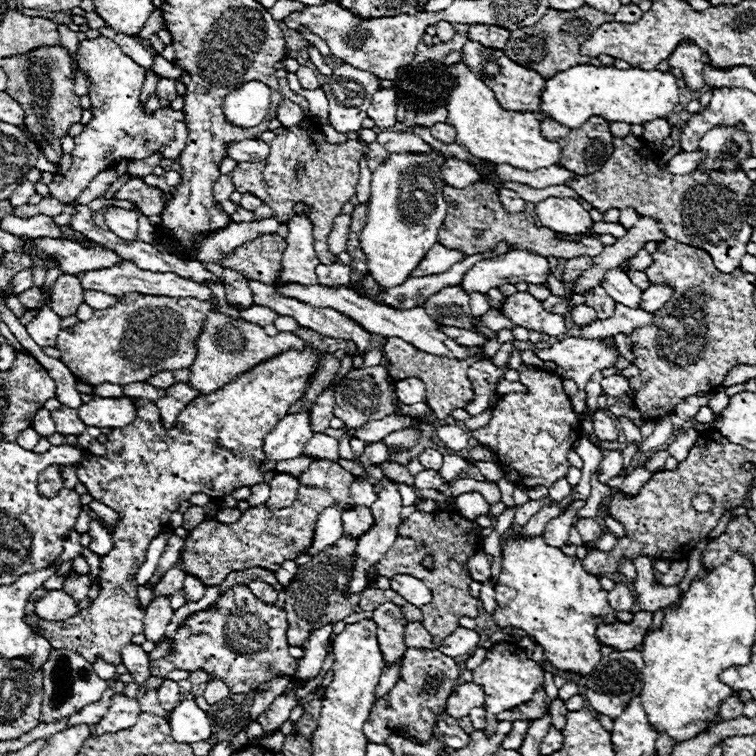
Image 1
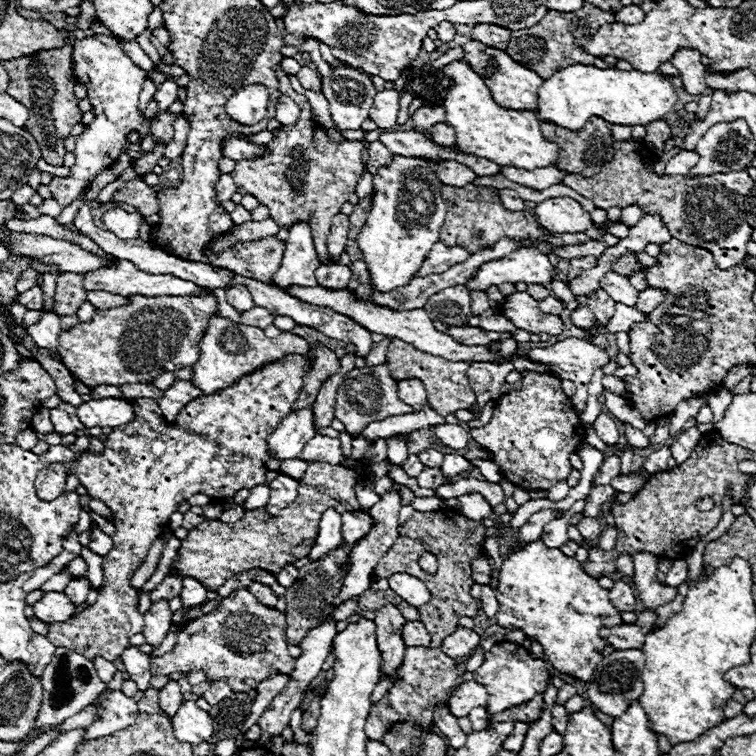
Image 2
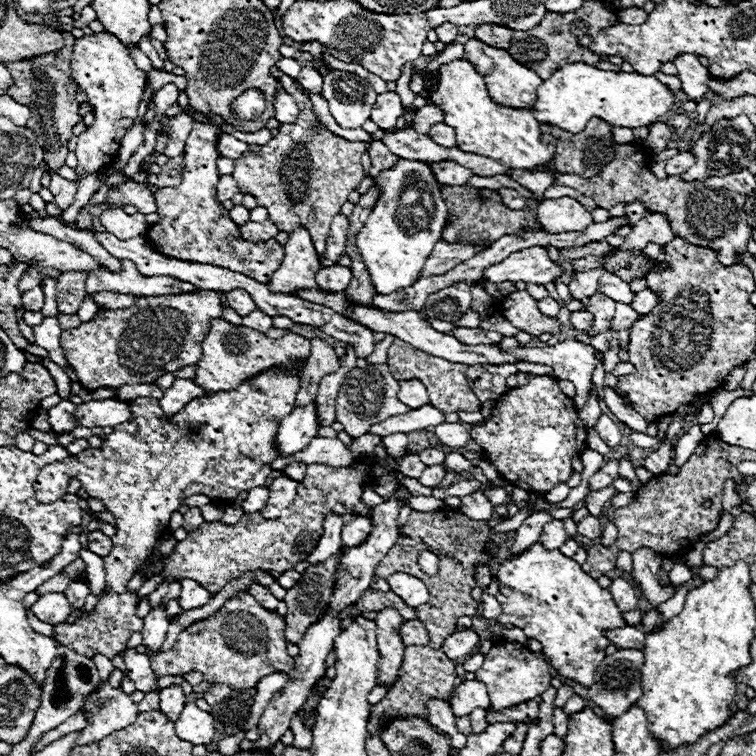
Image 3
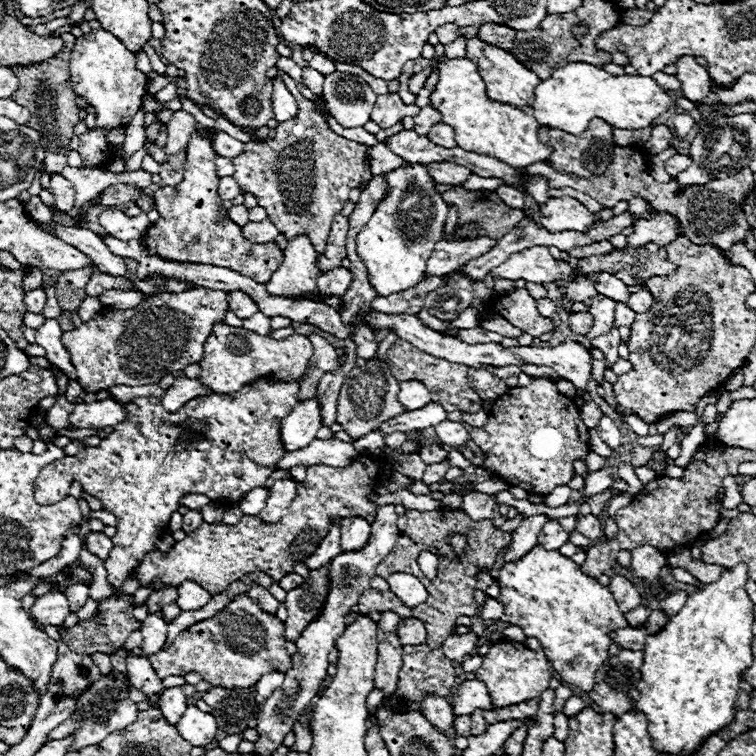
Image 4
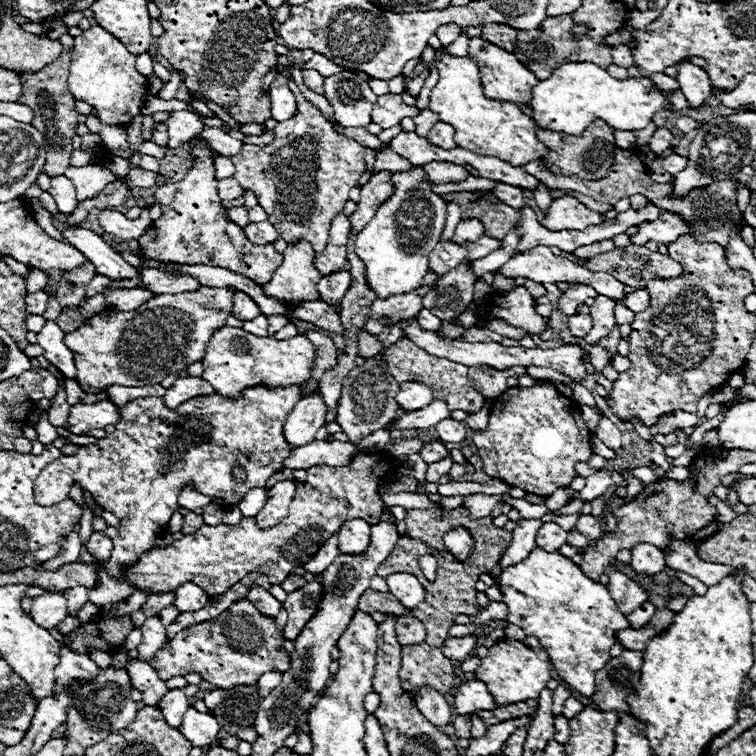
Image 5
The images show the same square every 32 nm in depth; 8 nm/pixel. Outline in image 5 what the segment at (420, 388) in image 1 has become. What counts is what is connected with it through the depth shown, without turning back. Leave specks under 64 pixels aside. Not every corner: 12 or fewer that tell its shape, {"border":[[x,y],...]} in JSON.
{"border":[[402,382],[396,400],[414,412],[434,400],[420,382]]}

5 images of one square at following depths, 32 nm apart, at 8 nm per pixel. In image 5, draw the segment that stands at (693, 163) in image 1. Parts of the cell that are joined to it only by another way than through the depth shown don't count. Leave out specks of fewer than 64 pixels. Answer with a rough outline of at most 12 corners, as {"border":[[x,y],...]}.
{"border":[[670,154],[662,160],[662,168],[670,174],[684,170],[688,160]]}

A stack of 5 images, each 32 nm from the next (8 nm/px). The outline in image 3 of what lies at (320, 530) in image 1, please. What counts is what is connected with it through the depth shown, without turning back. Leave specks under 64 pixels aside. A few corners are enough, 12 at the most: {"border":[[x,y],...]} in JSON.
{"border":[[328,514],[308,564],[326,562],[342,548],[342,520]]}

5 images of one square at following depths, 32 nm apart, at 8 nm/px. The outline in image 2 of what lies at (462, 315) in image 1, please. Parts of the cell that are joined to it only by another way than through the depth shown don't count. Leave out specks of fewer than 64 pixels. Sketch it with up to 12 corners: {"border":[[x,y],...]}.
{"border":[[464,284],[428,298],[432,320],[462,326],[470,314],[470,290]]}

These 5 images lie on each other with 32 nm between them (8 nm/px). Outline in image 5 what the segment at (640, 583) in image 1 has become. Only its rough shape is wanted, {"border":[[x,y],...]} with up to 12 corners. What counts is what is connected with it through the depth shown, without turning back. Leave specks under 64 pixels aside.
{"border":[[648,542],[632,550],[632,568],[638,574],[656,574],[664,552]]}

